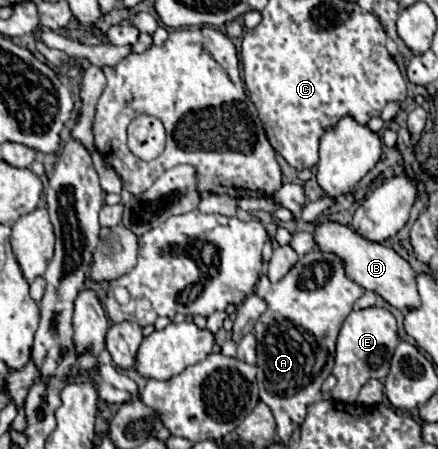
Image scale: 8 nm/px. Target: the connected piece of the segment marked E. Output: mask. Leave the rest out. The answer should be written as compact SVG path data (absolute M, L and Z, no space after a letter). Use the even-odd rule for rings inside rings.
M368 307L368 309L352 311L344 319L336 339L336 359L334 359L332 373L338 381L336 381L336 387L330 391L332 399L342 403L356 403L358 391L368 379L384 381L390 369L392 353L398 343L400 343L400 337L396 329L396 319L388 309Z

